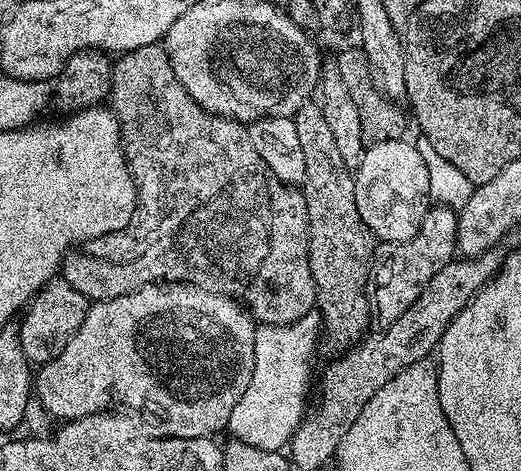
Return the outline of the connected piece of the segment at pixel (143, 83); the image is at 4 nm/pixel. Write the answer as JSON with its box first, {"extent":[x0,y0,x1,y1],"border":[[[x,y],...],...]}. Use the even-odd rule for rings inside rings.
{"extent":[61,44,316,326],"border":[[[159,44],[120,53],[114,59],[109,106],[115,111],[115,119],[119,122],[123,155],[127,157],[134,177],[150,180],[146,183],[145,196],[141,200],[143,214],[151,218],[151,226],[167,228],[157,230],[157,244],[149,246],[149,252],[133,266],[117,266],[117,280],[111,280],[115,278],[115,266],[109,264],[107,268],[101,264],[86,264],[85,258],[74,257],[69,258],[67,271],[61,276],[71,278],[68,283],[92,302],[115,299],[153,282],[170,284],[188,281],[197,270],[215,266],[227,272],[243,274],[247,281],[243,294],[247,297],[246,305],[256,323],[288,326],[301,320],[301,316],[312,313],[316,309],[315,281],[313,272],[309,272],[309,220],[306,218],[303,194],[299,188],[288,186],[273,177],[265,160],[254,150],[248,127],[233,118],[202,110],[177,80],[166,49]],[[179,170],[203,170],[204,176],[211,178],[211,187],[207,188],[203,182],[196,186],[191,184],[178,175]]]}

